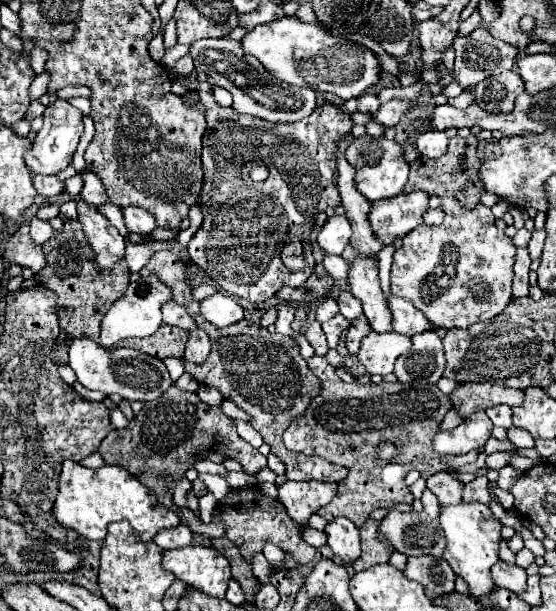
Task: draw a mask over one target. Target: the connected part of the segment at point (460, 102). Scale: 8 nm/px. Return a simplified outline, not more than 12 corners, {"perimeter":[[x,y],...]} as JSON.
{"perimeter":[[464,90],[448,98],[456,108],[467,108],[475,100],[475,92]]}

